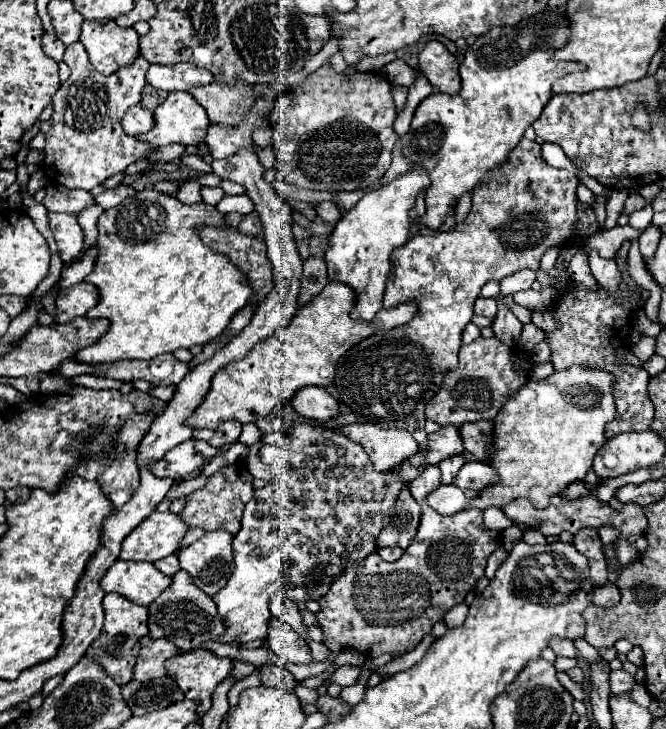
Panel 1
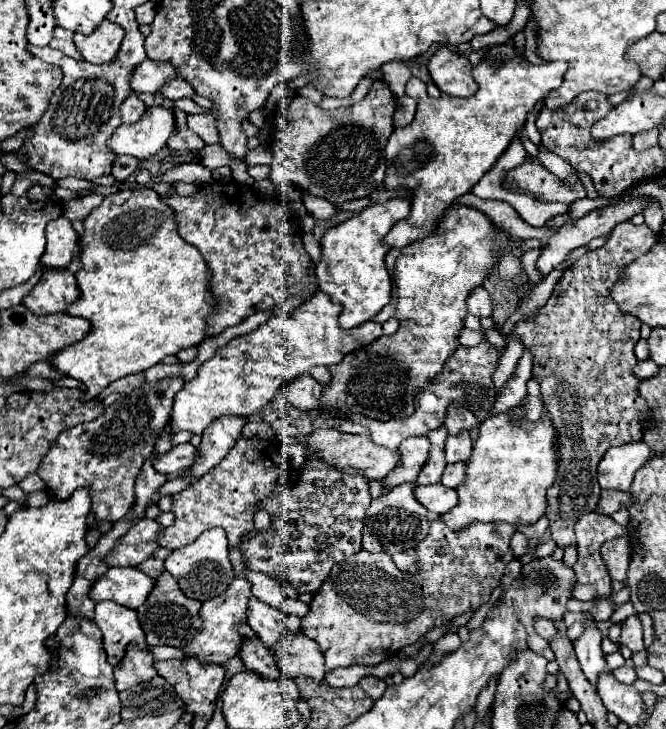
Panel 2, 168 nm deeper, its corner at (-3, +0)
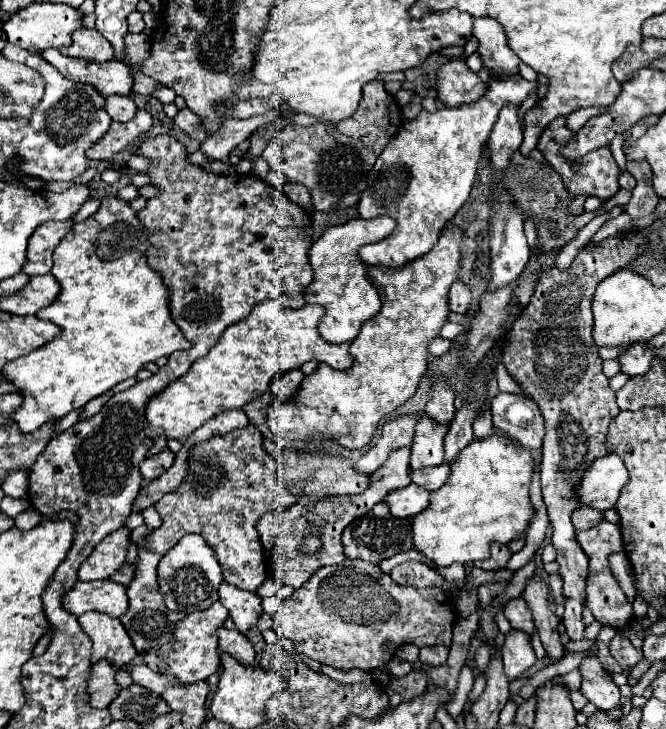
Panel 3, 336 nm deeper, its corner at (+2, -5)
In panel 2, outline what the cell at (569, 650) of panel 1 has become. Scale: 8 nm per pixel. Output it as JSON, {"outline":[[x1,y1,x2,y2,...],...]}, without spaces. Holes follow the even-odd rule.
{"outline":[[537,620,535,630,537,630,537,634,539,634,539,636,543,636,547,642,549,642,549,640,553,640,553,638,555,638,555,634,557,634,557,628,555,628,555,624,553,624,551,620]]}

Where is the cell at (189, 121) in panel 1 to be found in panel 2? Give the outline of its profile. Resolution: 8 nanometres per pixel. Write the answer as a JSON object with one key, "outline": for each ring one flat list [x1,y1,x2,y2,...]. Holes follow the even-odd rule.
{"outline":[[155,106,137,124,121,124,109,138,109,148,117,154,131,154,139,160,147,160,165,148,167,140,175,134,173,108]]}

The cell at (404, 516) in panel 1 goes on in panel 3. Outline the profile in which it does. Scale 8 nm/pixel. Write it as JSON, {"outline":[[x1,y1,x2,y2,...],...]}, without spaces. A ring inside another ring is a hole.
{"outline":[[378,503,378,505,374,505,374,509,370,513,358,517,356,521,352,521,344,529,342,547,344,547,344,555,348,559,362,559,362,561,370,561,370,563,380,563,382,559,388,559,396,553,412,549,412,529,410,529,408,519,392,517,388,513,388,505]]}

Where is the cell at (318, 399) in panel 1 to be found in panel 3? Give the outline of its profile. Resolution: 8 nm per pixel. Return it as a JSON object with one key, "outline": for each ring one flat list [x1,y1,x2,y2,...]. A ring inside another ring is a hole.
{"outline":[[292,369,292,371,280,375,278,379,274,379,270,389,272,389,272,393,274,393,276,397,288,399,288,397,292,397,292,395,296,393,296,389,298,389,300,383,302,383,302,379,304,379,304,373,302,373,300,369]]}

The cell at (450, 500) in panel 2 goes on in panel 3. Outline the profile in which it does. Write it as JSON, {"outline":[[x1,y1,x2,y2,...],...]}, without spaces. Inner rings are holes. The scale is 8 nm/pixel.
{"outline":[[410,483,404,489,394,489,392,493,388,493,384,503,388,503,392,517,406,519,424,511,428,507,428,497,430,493,426,489,420,489,418,485]]}

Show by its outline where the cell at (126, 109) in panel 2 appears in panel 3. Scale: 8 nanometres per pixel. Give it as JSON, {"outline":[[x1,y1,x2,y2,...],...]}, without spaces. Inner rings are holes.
{"outline":[[112,95,112,97,106,97,106,105,104,105,106,113,112,117,112,121,130,121,136,113,136,103,132,101,132,97,124,97,124,95]]}

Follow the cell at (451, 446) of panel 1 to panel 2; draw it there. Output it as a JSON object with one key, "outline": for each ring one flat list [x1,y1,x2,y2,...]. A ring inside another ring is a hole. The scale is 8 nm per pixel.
{"outline":[[417,436,417,438,403,440,399,450,401,450,401,460,389,472,389,476,385,476,381,480,371,480,369,482,369,486,371,486,371,498,383,496,385,492,389,492,397,484,403,484,403,482,411,482,413,484,417,480,421,468,425,466,427,458,429,458,431,444,429,444,427,436,421,436,421,438]]}

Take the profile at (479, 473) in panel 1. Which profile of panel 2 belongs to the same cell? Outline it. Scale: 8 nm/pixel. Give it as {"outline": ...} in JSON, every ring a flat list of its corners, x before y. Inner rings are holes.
{"outline":[[447,464,443,478,441,478,441,484,449,486,449,488,461,486,463,480,465,480,465,470,467,470,465,464]]}

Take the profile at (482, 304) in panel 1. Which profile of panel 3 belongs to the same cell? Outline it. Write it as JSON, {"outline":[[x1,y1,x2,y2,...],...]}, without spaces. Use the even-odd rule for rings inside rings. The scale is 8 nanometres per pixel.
{"outline":[[456,281,456,285,450,287,448,305,450,305,450,311,454,311,454,313,466,313,468,311,470,293,468,293,468,287,462,281]]}

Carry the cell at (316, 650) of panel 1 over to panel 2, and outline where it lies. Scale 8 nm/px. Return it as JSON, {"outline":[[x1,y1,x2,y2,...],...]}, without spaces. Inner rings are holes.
{"outline":[[287,632,275,656,283,672,291,678,305,676,315,682,321,682,325,678,321,648,315,640,307,638,303,632,297,632,297,634]]}

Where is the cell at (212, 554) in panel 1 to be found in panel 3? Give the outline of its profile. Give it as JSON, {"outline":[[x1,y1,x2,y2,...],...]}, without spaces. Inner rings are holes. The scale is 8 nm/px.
{"outline":[[184,535,158,563,160,593,164,595,166,607,172,611,194,613,208,609,208,605,218,601,216,589,220,583,222,583,220,565,212,549,208,549,208,543,196,535]]}

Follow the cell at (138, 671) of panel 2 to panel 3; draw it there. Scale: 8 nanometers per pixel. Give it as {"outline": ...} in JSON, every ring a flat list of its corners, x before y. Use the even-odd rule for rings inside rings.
{"outline":[[98,661,90,667,90,677,86,685,86,693,90,697,90,705,94,709,104,709,112,703,112,699,118,697,120,687,114,681,116,669,108,665,108,661]]}

